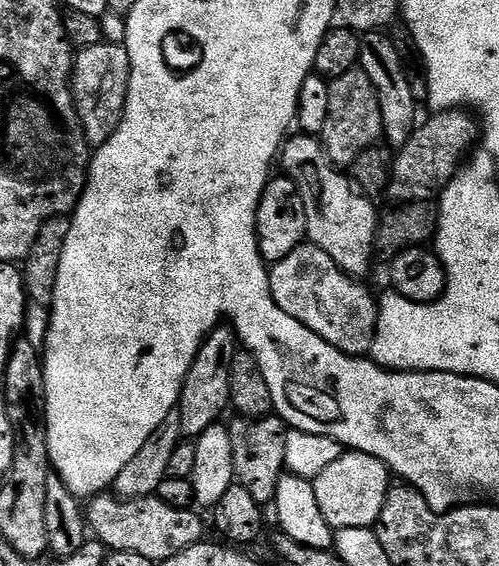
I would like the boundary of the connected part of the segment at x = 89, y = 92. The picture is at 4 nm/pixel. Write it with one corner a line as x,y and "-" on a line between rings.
103,41
100,45
81,48
74,56
74,74
70,76
70,91
91,148
103,147
112,137
126,108
126,94
130,80
130,62
121,42

